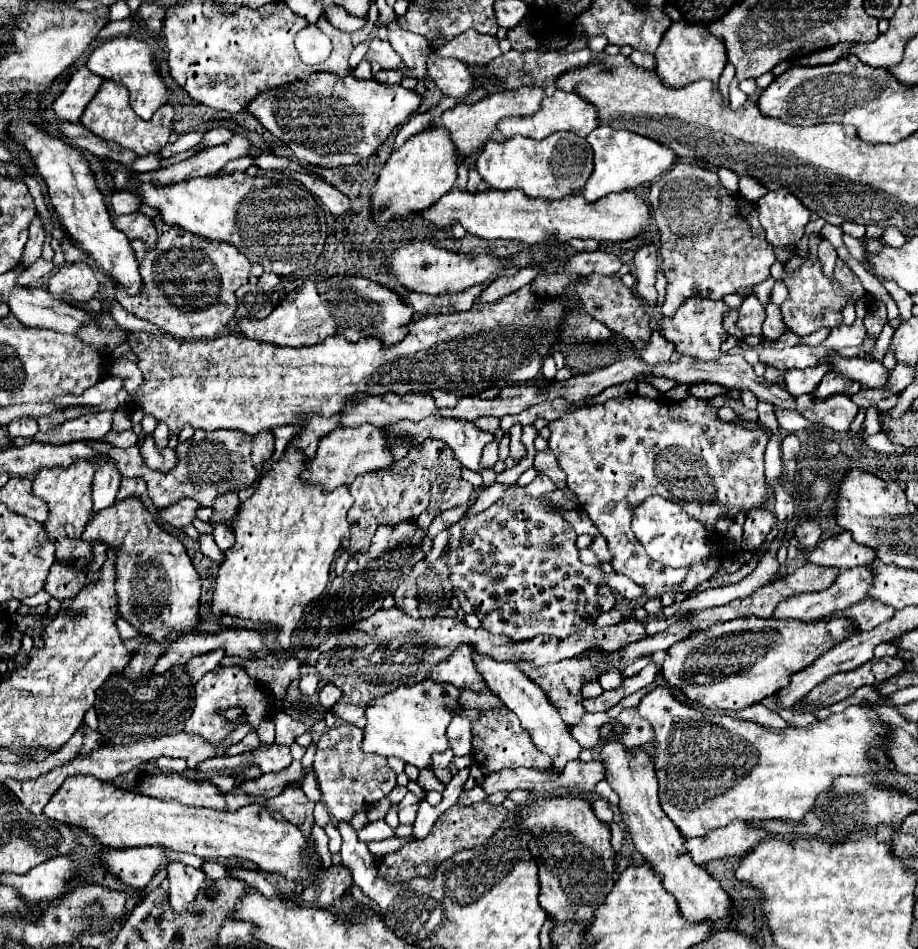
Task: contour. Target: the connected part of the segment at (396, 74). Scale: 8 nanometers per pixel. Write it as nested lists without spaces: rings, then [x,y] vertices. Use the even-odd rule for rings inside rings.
[[[382,70],[382,72],[378,72],[376,76],[374,76],[378,82],[386,82],[386,84],[398,84],[402,78],[404,78],[404,74],[400,72],[400,70]]]

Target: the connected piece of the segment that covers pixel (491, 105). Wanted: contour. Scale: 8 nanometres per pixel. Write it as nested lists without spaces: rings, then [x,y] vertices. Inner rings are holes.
[[[516,88],[516,90],[504,90],[504,92],[498,92],[498,94],[492,94],[484,100],[480,100],[478,104],[474,106],[466,106],[466,104],[456,104],[452,110],[446,110],[440,118],[434,118],[430,122],[432,128],[444,128],[448,130],[454,146],[456,146],[456,152],[458,156],[462,158],[468,158],[472,154],[476,154],[484,144],[486,140],[498,140],[502,142],[502,134],[496,130],[496,124],[498,120],[506,118],[506,116],[528,116],[528,114],[534,114],[540,110],[540,102],[544,98],[544,90],[542,88]]]

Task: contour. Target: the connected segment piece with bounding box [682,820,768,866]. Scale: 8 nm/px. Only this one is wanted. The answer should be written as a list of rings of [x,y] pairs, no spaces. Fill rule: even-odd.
[[[736,820],[724,828],[712,830],[706,836],[686,840],[686,844],[682,846],[682,854],[688,852],[694,864],[704,866],[714,858],[744,856],[754,850],[766,836],[768,834],[764,830],[756,830],[752,824]]]

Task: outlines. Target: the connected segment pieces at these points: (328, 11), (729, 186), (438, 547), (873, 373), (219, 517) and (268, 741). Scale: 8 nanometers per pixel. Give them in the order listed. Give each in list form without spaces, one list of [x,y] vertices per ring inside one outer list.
[[[326,6],[320,14],[322,18],[326,18],[328,22],[332,22],[334,28],[340,28],[340,30],[346,30],[346,32],[354,32],[354,30],[360,30],[366,20],[364,18],[358,18],[358,16],[352,16],[348,14],[342,6]]]
[[[720,168],[720,170],[718,170],[718,178],[720,178],[722,188],[728,190],[728,194],[736,194],[736,192],[738,192],[738,178],[734,176],[732,170]]]
[[[444,530],[436,535],[433,540],[433,547],[430,554],[425,557],[425,561],[428,565],[431,565],[440,556],[445,549],[450,533],[448,530]]]
[[[836,358],[836,360],[824,360],[826,364],[832,364],[832,372],[842,374],[850,380],[856,380],[862,384],[862,388],[884,388],[888,384],[888,370],[880,362],[868,362],[864,358]]]
[[[226,494],[222,498],[218,498],[218,502],[214,502],[214,514],[212,514],[212,522],[226,522],[232,524],[236,510],[238,510],[238,494]]]
[[[266,718],[266,722],[262,722],[262,726],[258,726],[256,730],[258,738],[260,739],[260,745],[268,746],[275,742],[275,725],[272,718]]]

